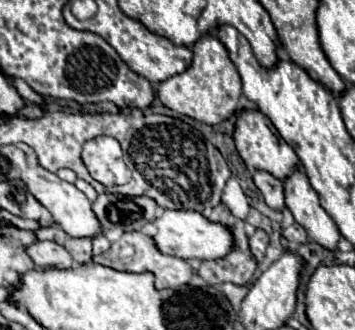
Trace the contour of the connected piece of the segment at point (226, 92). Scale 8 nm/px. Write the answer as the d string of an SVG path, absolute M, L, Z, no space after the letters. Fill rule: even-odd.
M206 35L206 39L200 39L192 47L192 51L194 51L194 59L190 69L160 83L156 87L156 93L168 109L180 115L188 115L206 125L218 125L228 117L232 117L238 109L238 99L242 95L242 81L238 69L228 57L226 47L214 35Z

